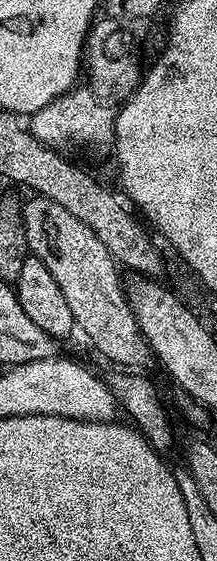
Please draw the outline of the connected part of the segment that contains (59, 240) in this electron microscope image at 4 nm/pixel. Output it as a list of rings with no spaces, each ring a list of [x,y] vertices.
[[[38,195],[29,198],[29,202],[24,202],[21,218],[25,224],[30,254],[39,258],[43,267],[51,271],[55,283],[59,283],[59,291],[63,291],[63,299],[67,299],[67,307],[71,307],[76,328],[89,336],[90,343],[107,360],[117,364],[114,366],[124,366],[121,365],[124,361],[129,367],[147,364],[149,359],[151,361],[149,344],[139,331],[139,323],[117,275],[119,265],[111,251],[87,224],[75,219],[62,204]]]

